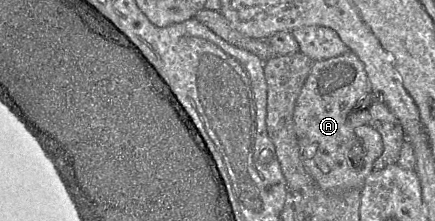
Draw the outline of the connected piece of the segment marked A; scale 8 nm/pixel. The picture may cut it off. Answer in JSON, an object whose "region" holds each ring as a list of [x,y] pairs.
{"region":[[[351,51],[322,61],[315,61],[311,72],[296,100],[294,109],[294,129],[298,141],[300,157],[305,169],[318,186],[330,192],[344,192],[362,189],[365,179],[373,171],[374,161],[383,152],[381,135],[369,125],[352,128],[355,105],[370,92],[370,85],[359,58]]]}

